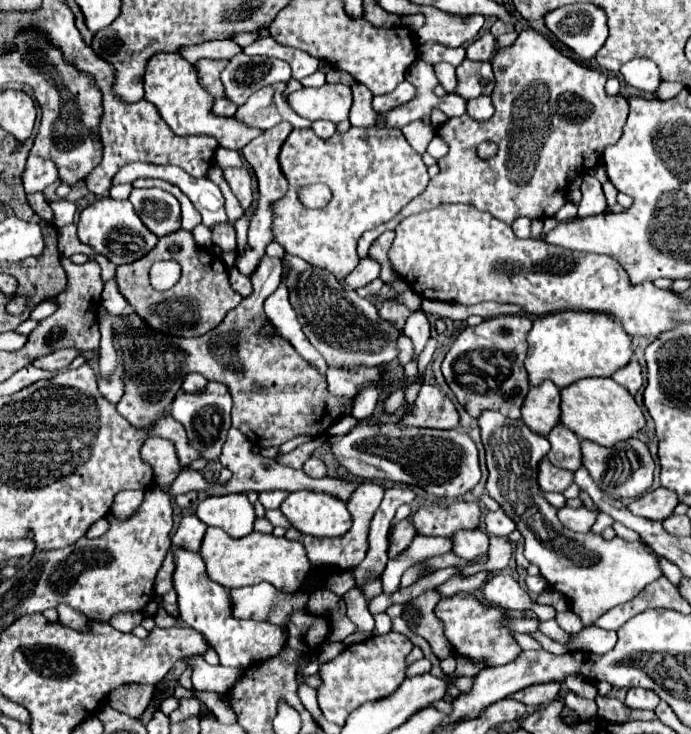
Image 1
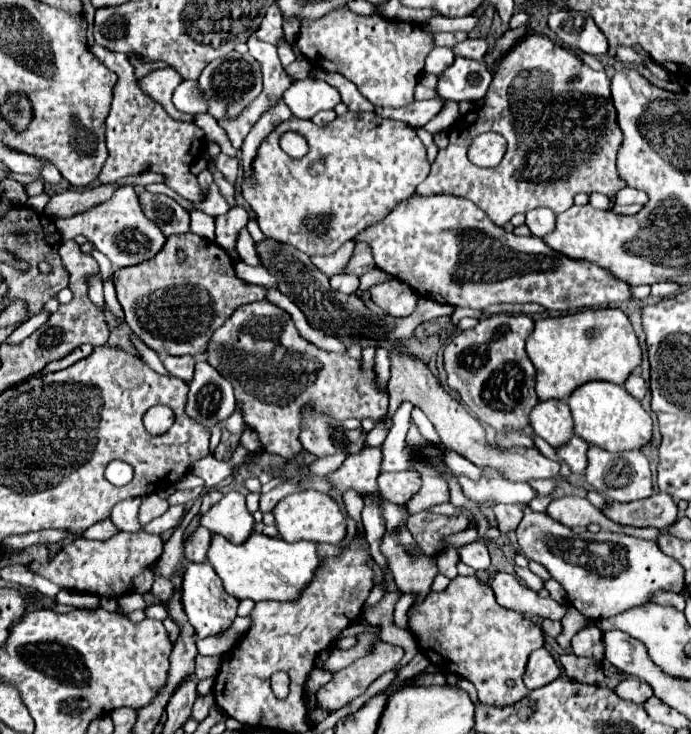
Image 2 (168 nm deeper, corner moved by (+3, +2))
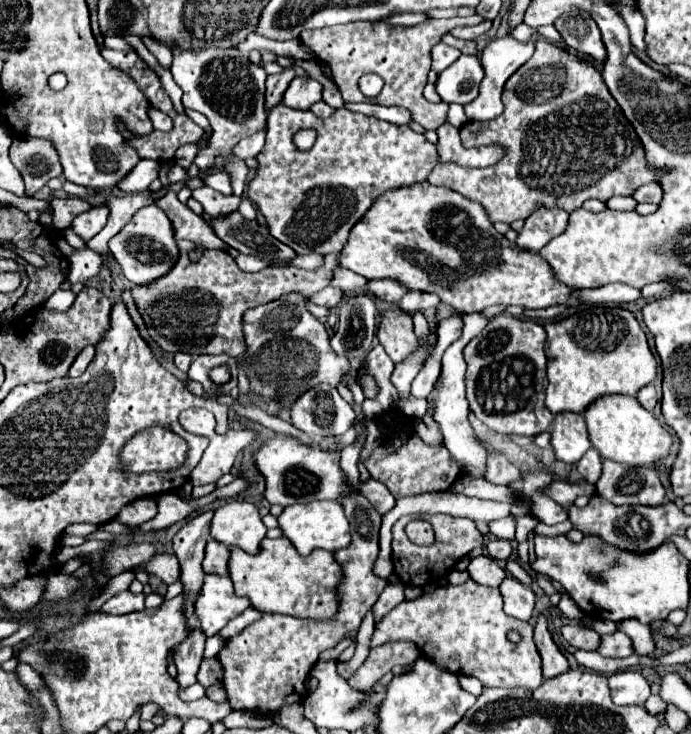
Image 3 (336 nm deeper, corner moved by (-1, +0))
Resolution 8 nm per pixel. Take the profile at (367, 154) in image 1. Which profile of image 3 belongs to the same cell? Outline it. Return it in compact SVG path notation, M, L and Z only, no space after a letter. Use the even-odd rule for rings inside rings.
M281 102L269 110L267 144L257 160L259 170L249 182L249 198L265 216L269 232L283 244L291 246L297 254L331 254L343 250L349 230L357 224L365 210L369 210L379 194L389 188L427 180L429 172L437 164L437 152L435 144L427 142L423 134L413 132L409 126L395 126L345 108L335 110L329 118L317 118L311 110L293 110ZM305 128L313 128L317 132L317 140L303 152L293 144L293 136Z

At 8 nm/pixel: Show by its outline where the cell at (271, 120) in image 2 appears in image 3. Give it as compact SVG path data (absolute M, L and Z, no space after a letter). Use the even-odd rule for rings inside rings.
M285 68L279 74L267 76L267 110L271 110L277 102L281 102L283 92L287 90L289 82L295 78L295 70L293 68Z

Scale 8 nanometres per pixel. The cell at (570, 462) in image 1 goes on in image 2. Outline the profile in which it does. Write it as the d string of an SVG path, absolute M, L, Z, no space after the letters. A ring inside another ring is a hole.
M571 436L565 444L557 448L557 454L571 468L573 474L581 474L587 466L587 456L585 456L587 448L589 444L585 440L581 440L579 436Z

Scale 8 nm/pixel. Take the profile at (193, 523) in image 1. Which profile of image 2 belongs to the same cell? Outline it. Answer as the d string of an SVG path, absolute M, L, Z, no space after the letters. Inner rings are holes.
M199 526L185 538L185 558L193 562L207 562L209 542L211 542L211 532Z

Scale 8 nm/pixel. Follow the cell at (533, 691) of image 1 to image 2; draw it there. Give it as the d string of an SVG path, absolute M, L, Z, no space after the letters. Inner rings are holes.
M541 648L529 656L529 662L527 662L527 668L523 674L523 682L529 690L537 690L537 688L557 680L559 676L561 676L559 664L553 660L553 656L545 648Z

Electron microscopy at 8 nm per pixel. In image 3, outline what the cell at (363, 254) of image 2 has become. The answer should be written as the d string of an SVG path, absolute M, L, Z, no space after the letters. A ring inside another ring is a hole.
M177 240L181 258L177 260L177 266L167 274L167 278L161 278L153 282L153 286L135 286L133 288L133 298L139 306L139 312L149 328L151 338L165 350L165 352L189 352L189 354L233 354L233 356L243 356L247 350L245 336L243 336L243 314L249 308L267 304L281 294L301 290L303 294L313 294L315 290L323 290L329 284L331 272L337 264L337 254L327 254L323 260L323 266L317 270L303 270L297 266L287 266L287 268L265 268L257 274L243 272L235 260L231 258L229 252L221 250L207 250L201 254L197 262L189 260L189 252L195 250L193 242L189 240Z

